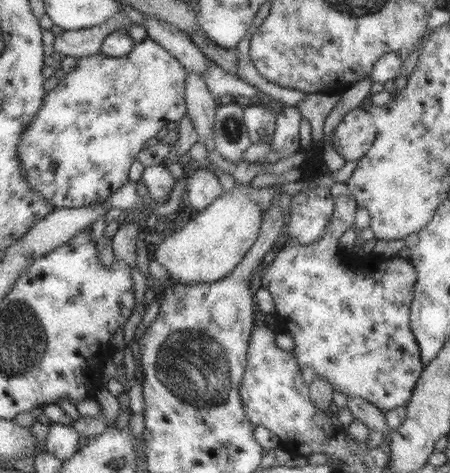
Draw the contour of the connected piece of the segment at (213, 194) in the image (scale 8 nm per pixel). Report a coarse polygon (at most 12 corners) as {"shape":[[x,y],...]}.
{"shape":[[212,168],[187,181],[190,206],[201,211],[224,191]]}

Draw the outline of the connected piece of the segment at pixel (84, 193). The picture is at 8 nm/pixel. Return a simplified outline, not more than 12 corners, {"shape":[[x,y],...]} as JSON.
{"shape":[[150,37],[78,59],[20,138],[56,209],[106,200],[187,114]]}

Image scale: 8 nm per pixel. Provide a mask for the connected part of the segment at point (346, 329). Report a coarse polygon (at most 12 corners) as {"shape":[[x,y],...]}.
{"shape":[[353,195],[263,268],[300,370],[383,413],[424,370],[417,281],[338,258]]}

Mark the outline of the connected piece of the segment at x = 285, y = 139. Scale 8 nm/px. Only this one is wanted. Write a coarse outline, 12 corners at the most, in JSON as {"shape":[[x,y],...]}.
{"shape":[[285,105],[276,116],[271,140],[279,156],[303,150],[300,145],[302,115]]}

